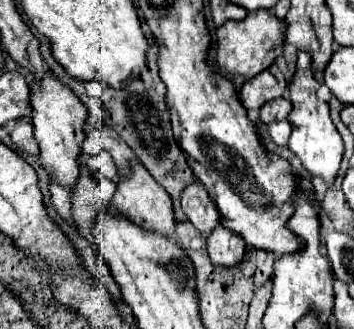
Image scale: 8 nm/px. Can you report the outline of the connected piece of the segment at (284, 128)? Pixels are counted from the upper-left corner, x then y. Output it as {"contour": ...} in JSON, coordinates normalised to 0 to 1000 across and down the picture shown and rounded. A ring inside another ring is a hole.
{"contour":[[[794,365],[794,371],[766,371],[760,377],[760,407],[766,407],[766,426],[777,438],[811,438],[816,413],[822,413],[822,377],[811,365]]]}

